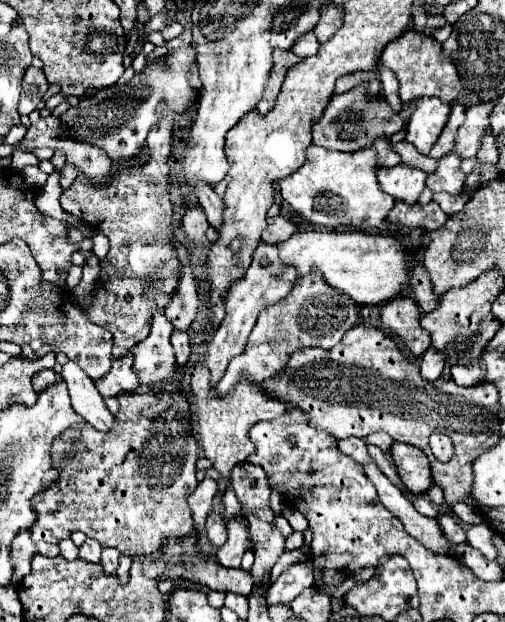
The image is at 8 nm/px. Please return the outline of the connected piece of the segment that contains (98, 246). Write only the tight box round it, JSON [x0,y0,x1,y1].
[93,232,109,260]

